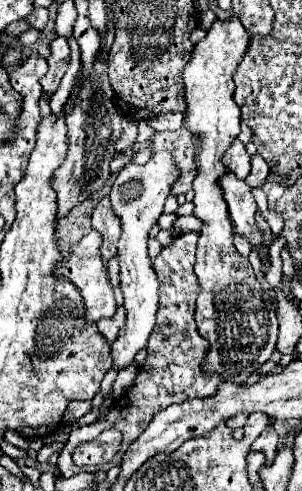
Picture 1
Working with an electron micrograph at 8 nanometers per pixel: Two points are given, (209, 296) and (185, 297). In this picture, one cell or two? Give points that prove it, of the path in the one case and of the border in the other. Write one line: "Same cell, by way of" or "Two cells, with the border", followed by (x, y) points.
Two cells, with the border (199, 231), (194, 273), (200, 286), (200, 292), (197, 296), (194, 317), (199, 334), (208, 342), (208, 352), (202, 369), (206, 373), (219, 375)

